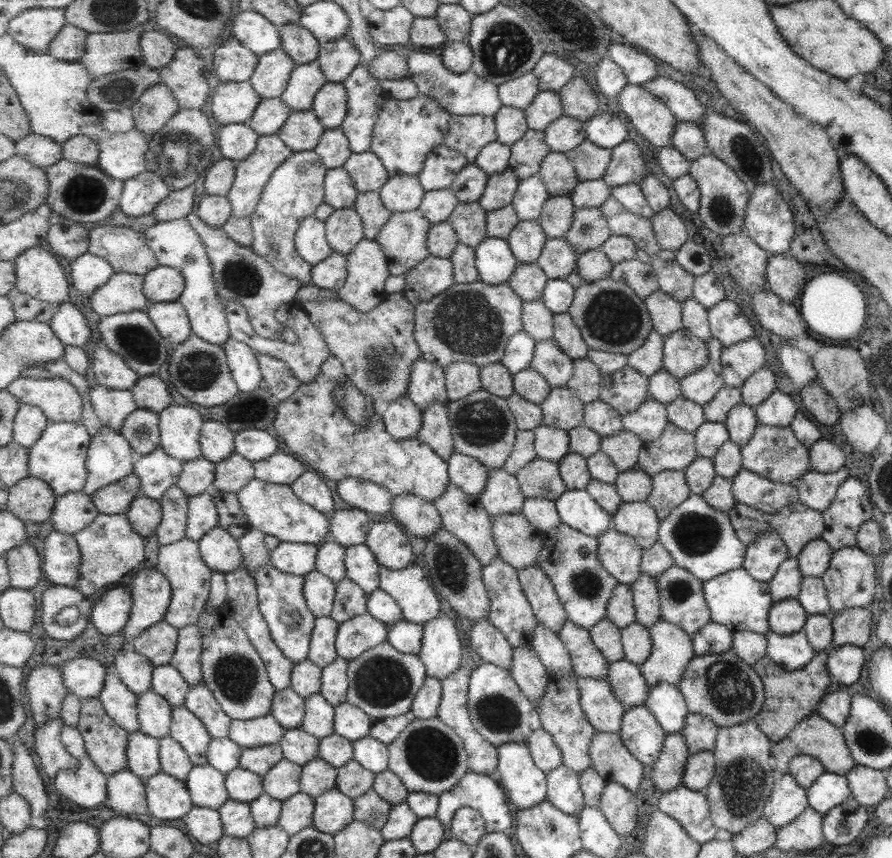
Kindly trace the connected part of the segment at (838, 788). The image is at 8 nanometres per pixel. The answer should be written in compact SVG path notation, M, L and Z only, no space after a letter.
M825 770L806 788L808 806L820 815L848 798L850 790L844 775Z

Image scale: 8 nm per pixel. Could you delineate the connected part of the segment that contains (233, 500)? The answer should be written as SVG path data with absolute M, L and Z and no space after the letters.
M212 491L212 500L216 502L220 513L219 526L232 533L239 541L243 535L250 531L251 524L238 496L231 492Z

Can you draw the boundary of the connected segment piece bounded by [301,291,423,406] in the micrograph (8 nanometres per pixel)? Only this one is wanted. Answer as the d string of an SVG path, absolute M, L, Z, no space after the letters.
M404 291L387 294L384 302L371 312L360 312L360 309L341 299L337 293L334 298L301 300L301 304L329 343L332 354L343 363L348 381L383 406L408 395L413 365L423 357L423 352L416 339L416 305L407 300Z

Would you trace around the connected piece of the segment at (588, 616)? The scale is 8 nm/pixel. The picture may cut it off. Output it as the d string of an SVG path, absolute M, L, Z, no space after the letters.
M562 522L547 533L540 559L537 560L537 565L545 570L556 585L557 594L568 612L568 620L589 630L606 618L609 601L620 583L617 577L601 564L599 547L598 537L589 536L588 533Z

